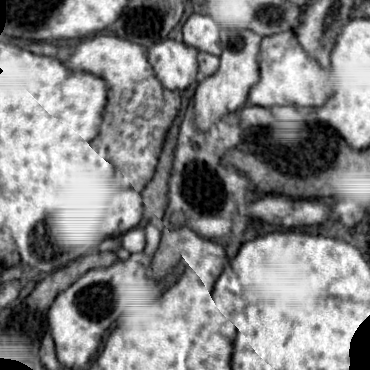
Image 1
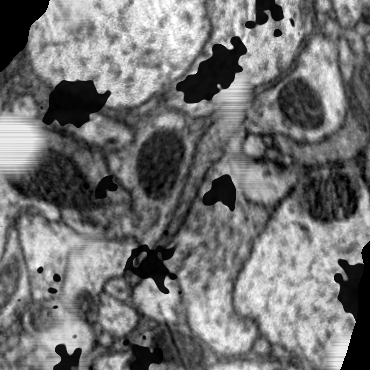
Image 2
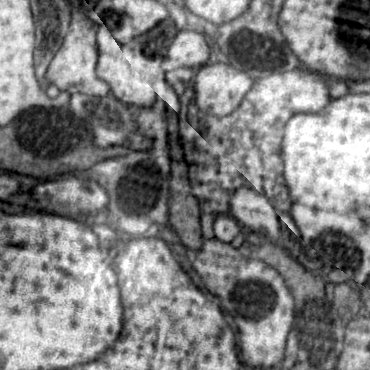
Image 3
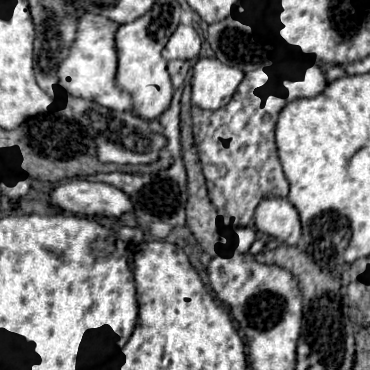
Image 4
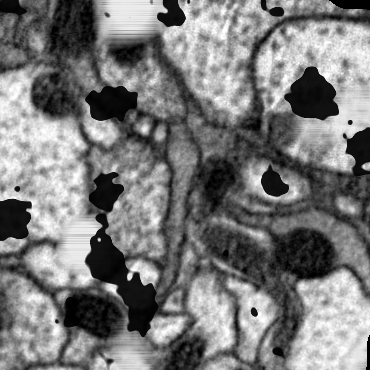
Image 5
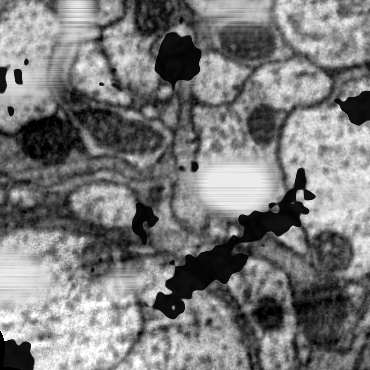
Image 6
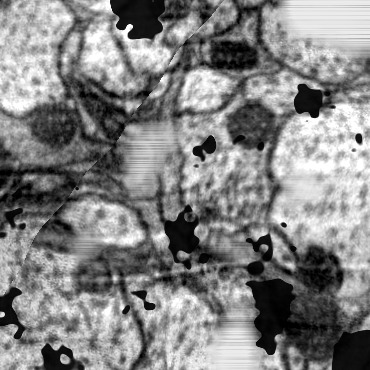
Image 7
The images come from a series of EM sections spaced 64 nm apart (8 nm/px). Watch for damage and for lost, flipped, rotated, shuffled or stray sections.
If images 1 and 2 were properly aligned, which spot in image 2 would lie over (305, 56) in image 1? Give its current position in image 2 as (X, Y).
(26, 266)

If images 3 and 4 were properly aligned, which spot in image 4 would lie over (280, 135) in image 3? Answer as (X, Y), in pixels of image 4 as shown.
(272, 121)

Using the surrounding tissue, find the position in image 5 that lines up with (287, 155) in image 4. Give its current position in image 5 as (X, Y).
(84, 189)

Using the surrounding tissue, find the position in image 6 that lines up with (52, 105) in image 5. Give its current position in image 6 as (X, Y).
(329, 239)

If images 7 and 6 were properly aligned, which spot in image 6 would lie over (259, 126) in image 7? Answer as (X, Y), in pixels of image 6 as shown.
(270, 125)

